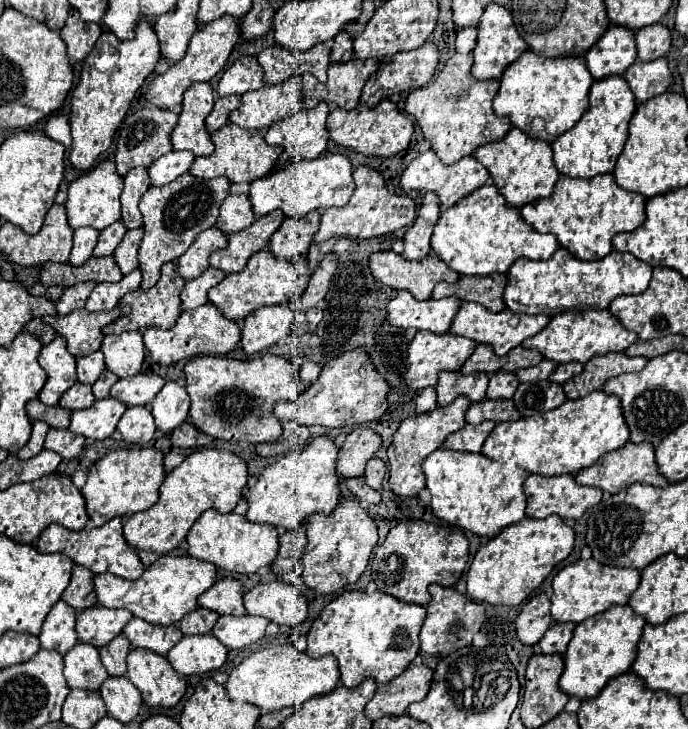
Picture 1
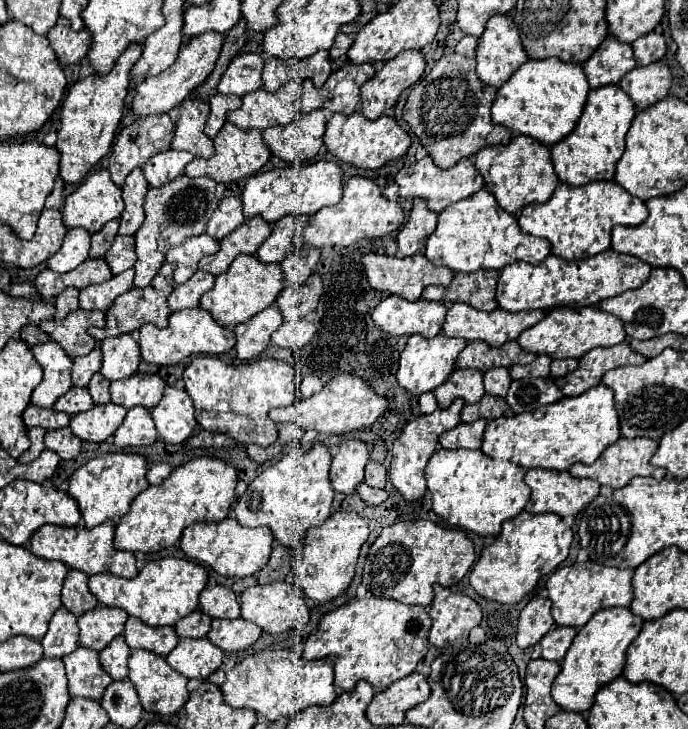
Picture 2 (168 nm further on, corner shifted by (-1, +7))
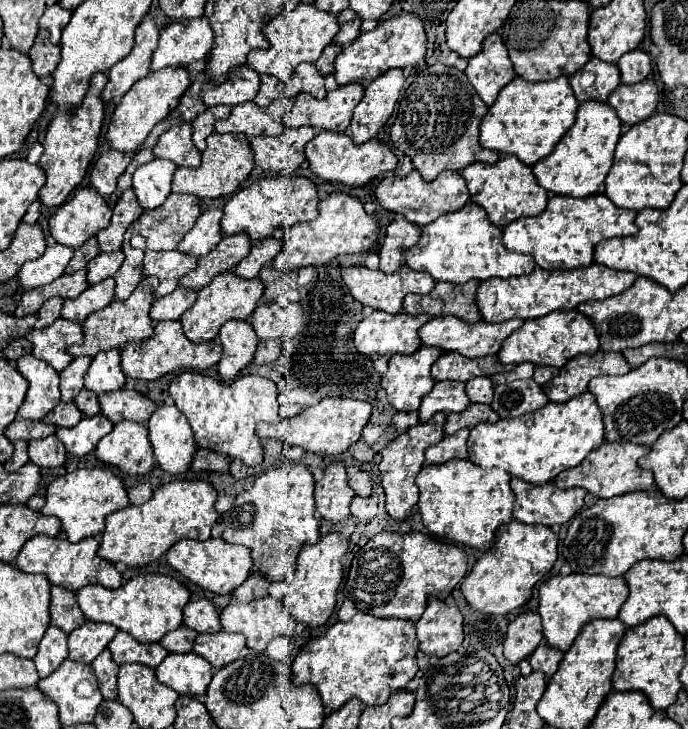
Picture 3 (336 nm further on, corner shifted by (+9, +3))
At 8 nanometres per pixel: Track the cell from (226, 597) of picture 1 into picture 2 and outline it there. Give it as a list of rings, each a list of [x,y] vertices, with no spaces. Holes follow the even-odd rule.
[[[223,585],[205,587],[199,595],[199,609],[211,619],[237,619],[241,613],[237,595]]]

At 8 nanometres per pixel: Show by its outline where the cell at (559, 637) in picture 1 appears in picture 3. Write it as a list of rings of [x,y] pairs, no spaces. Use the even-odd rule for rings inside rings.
[[[541,643],[529,657],[529,663],[533,667],[533,671],[541,671],[545,673],[547,677],[551,677],[555,671],[557,671],[557,665],[563,657],[563,651],[561,649],[555,649],[547,643]]]

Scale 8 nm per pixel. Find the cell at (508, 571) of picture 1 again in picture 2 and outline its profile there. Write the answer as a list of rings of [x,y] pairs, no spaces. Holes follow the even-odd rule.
[[[527,511],[519,513],[515,519],[503,523],[503,529],[495,541],[481,551],[469,579],[471,587],[485,599],[517,605],[525,595],[529,595],[543,575],[557,569],[561,561],[567,559],[573,541],[573,531],[563,523],[559,515],[541,513],[531,515]]]

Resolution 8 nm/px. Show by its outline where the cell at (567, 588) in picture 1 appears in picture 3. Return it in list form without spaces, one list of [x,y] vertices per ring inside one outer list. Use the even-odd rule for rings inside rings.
[[[571,573],[567,577],[555,575],[539,585],[539,615],[543,619],[545,641],[561,651],[569,649],[571,641],[579,635],[581,625],[591,619],[613,619],[617,617],[621,605],[627,599],[627,583],[623,577],[605,575],[579,575]]]

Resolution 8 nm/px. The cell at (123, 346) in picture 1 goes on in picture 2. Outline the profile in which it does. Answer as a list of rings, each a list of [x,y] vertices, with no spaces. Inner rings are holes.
[[[127,333],[127,335],[103,339],[99,347],[103,353],[101,375],[107,381],[127,379],[127,377],[137,373],[141,355],[139,355],[139,345],[133,339],[133,335]]]

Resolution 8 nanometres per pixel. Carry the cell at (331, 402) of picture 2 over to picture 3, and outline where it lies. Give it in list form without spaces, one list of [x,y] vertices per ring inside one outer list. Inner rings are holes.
[[[325,397],[317,405],[303,409],[299,415],[295,415],[291,419],[281,419],[275,425],[257,423],[257,435],[261,439],[275,437],[289,445],[301,445],[305,451],[311,451],[311,453],[341,455],[359,439],[359,433],[361,433],[363,425],[369,421],[369,417],[371,417],[371,405],[367,401]]]

